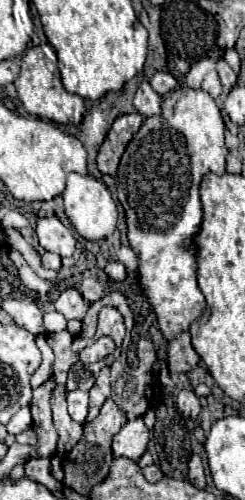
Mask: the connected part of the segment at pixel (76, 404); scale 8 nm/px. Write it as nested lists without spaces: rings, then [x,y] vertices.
[[[72,391],[66,395],[66,401],[68,401],[68,413],[74,421],[78,423],[84,423],[86,421],[86,415],[88,415],[88,393],[86,391]]]

